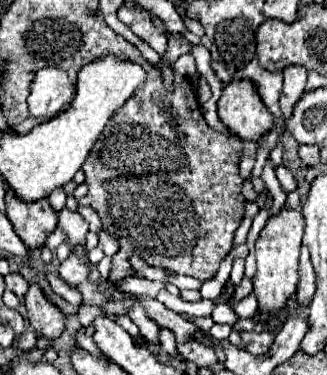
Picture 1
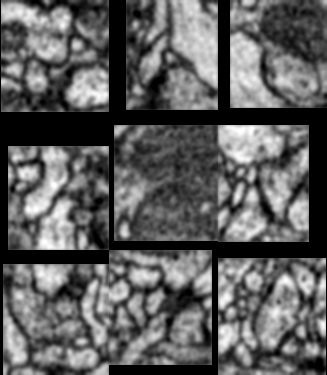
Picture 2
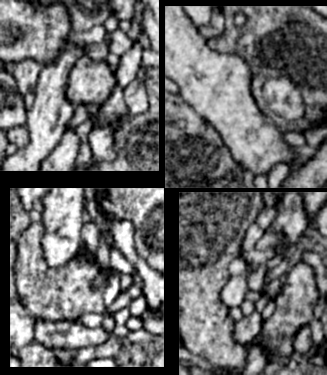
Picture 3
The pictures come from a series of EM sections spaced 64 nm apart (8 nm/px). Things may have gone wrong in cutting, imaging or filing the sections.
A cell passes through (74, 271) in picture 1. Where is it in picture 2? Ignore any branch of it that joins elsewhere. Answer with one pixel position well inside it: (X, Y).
(255, 282)

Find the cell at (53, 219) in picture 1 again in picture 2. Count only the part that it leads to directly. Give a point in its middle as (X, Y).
(278, 185)

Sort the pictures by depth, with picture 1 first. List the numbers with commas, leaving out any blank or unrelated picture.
1, 2, 3

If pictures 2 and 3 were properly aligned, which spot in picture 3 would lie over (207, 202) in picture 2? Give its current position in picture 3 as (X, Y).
(217, 216)

